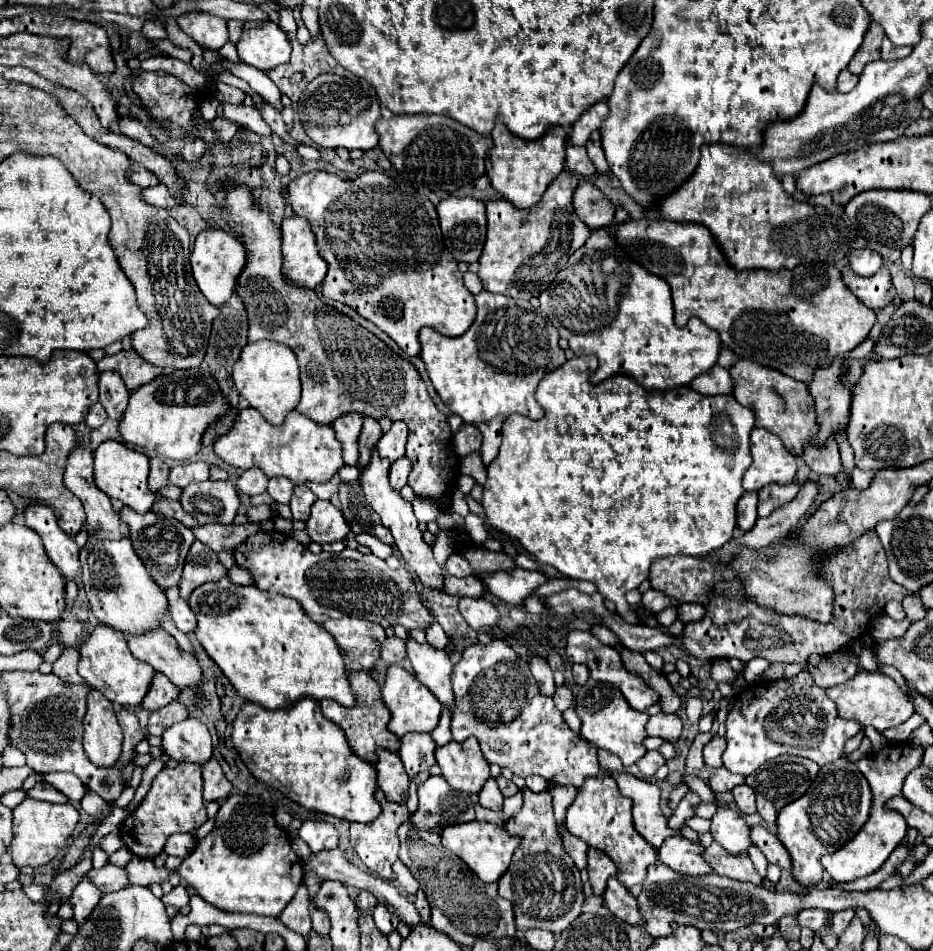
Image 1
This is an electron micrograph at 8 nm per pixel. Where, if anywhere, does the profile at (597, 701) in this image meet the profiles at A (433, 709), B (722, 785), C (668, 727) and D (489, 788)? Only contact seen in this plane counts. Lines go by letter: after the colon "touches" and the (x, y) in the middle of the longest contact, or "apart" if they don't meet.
A: apart
B: apart
C: touches (646, 725)
D: apart

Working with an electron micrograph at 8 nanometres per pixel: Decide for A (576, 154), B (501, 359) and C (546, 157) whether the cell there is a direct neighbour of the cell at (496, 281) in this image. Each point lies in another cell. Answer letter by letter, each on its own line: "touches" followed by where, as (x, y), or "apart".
A: touches (570, 171)
B: touches (506, 295)
C: touches (538, 201)

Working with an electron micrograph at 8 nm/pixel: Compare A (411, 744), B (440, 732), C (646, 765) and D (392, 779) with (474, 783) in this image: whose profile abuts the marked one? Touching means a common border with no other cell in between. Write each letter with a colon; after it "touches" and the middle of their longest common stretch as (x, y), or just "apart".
A: touches (435, 756)
B: touches (445, 744)
C: apart
D: apart

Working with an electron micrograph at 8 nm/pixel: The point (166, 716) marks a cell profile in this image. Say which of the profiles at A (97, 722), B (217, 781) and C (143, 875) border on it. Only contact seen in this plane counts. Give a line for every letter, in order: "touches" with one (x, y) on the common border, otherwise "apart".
A: apart
B: apart
C: apart

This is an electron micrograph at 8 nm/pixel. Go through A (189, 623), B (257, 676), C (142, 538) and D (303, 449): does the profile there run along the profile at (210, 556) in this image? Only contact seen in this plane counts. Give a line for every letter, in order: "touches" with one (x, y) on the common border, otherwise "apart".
A: touches (181, 595)
B: touches (205, 583)
C: touches (184, 561)
D: apart

